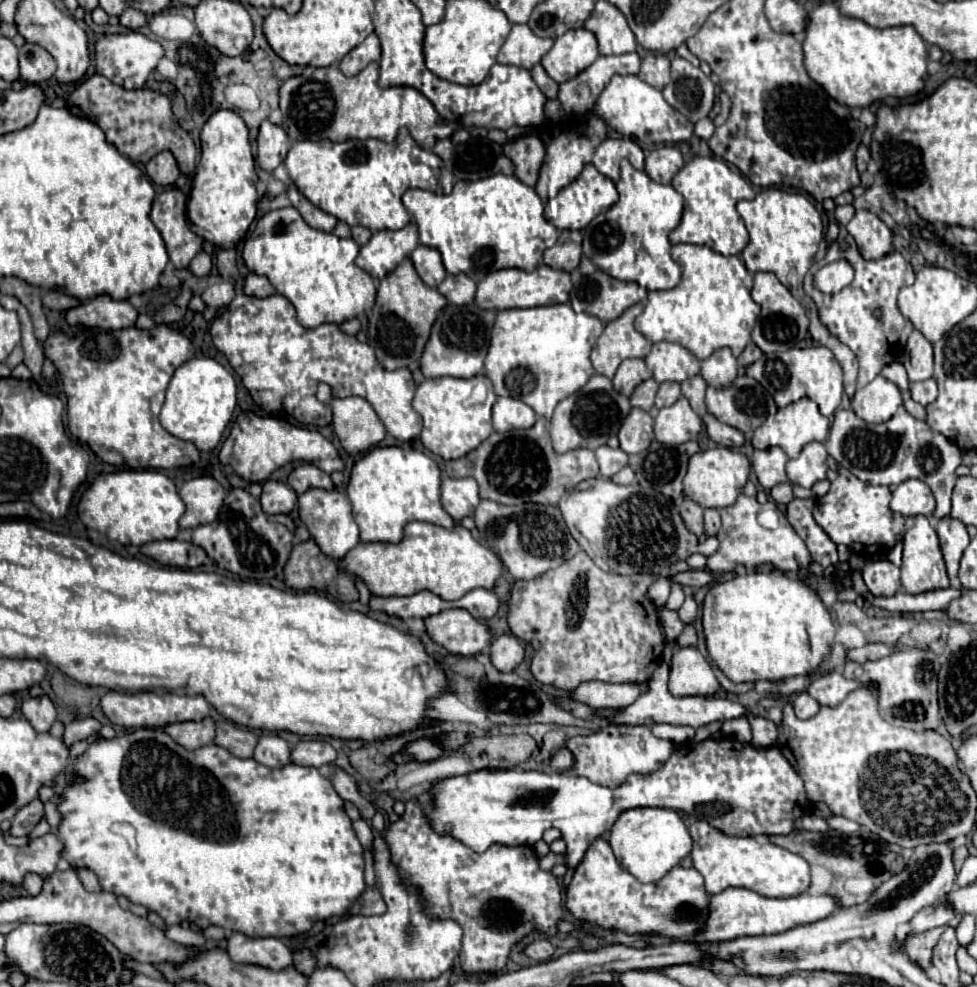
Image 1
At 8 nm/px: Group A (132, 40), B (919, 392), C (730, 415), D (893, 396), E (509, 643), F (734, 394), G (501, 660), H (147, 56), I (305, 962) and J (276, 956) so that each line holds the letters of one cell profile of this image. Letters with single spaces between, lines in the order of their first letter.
A H
B
C F
D
E G
I
J

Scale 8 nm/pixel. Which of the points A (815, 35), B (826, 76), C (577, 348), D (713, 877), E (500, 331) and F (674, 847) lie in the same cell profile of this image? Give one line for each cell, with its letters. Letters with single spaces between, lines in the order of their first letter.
A B
C E
D
F

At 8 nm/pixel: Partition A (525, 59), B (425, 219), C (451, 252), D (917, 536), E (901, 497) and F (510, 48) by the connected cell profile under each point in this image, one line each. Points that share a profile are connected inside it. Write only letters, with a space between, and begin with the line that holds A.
A F
B C
D
E

